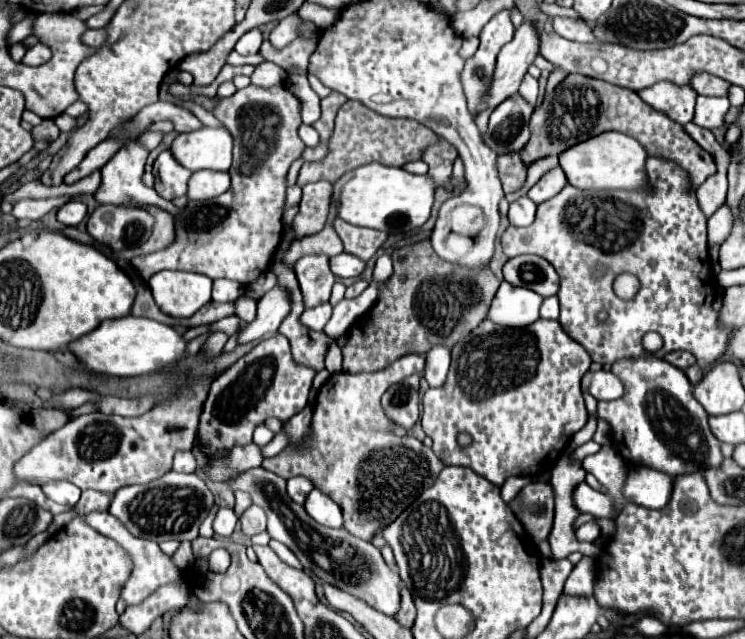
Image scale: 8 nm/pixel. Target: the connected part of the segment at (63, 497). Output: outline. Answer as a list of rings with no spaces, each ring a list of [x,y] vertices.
[[[47,482],[41,488],[47,498],[51,498],[57,504],[67,504],[67,506],[75,506],[81,496],[81,490],[69,482]]]

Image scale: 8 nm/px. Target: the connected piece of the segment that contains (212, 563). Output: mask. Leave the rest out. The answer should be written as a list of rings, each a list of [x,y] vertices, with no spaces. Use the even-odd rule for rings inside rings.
[[[219,548],[215,552],[211,552],[208,557],[209,570],[215,573],[226,572],[231,564],[231,556],[227,550]]]

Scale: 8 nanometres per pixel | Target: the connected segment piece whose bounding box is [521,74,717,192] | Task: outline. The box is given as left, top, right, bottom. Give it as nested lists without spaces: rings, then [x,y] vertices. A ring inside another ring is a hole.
[[[569,74],[549,98],[543,100],[541,106],[535,108],[531,116],[531,140],[521,150],[521,158],[531,164],[537,158],[549,156],[549,154],[561,154],[563,150],[575,146],[577,142],[589,140],[601,132],[615,130],[623,132],[627,136],[633,136],[639,140],[639,144],[647,150],[649,156],[659,156],[663,160],[671,160],[677,166],[683,166],[683,170],[689,174],[691,190],[695,192],[709,176],[717,172],[715,160],[711,154],[707,154],[689,134],[681,128],[681,124],[673,122],[665,114],[653,110],[649,104],[645,104],[637,92],[629,88],[621,88],[603,80],[593,80],[581,74]]]

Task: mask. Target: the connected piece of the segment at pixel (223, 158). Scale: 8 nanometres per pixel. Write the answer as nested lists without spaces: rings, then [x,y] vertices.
[[[201,128],[189,134],[177,134],[169,152],[191,172],[217,170],[227,172],[231,166],[233,138],[227,128]]]

